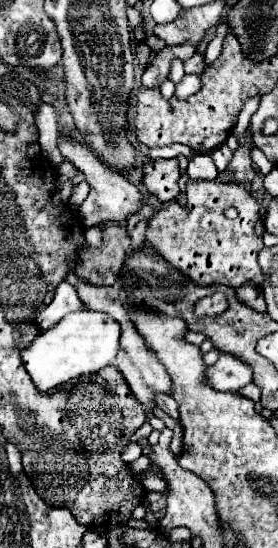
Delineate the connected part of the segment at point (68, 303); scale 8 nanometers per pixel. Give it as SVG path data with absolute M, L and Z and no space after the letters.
M61 282L57 286L55 298L51 300L51 304L43 312L39 312L35 322L39 324L41 330L47 330L47 328L55 326L65 314L81 310L81 308L85 308L85 304L81 304L81 298L77 296L77 290L69 282Z

